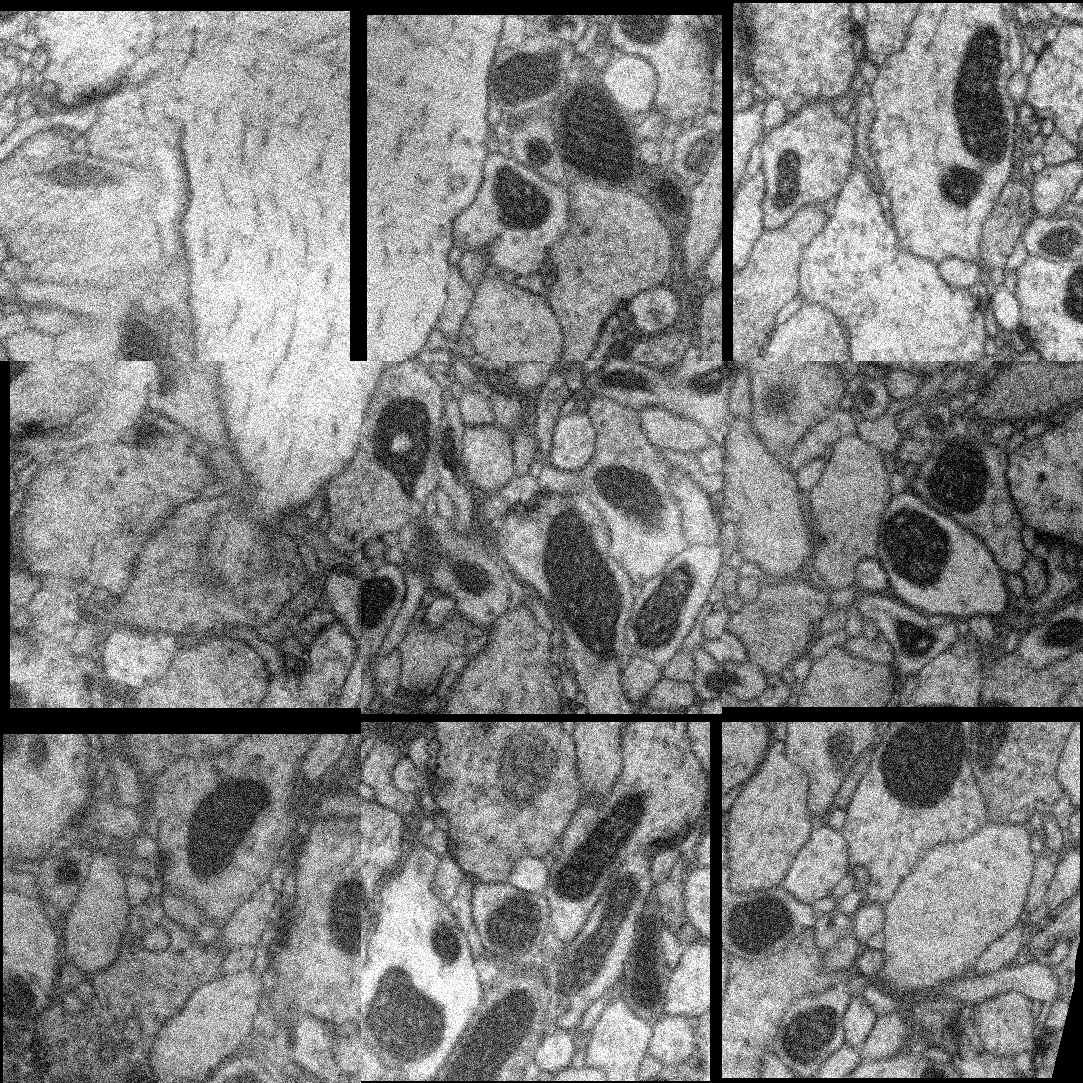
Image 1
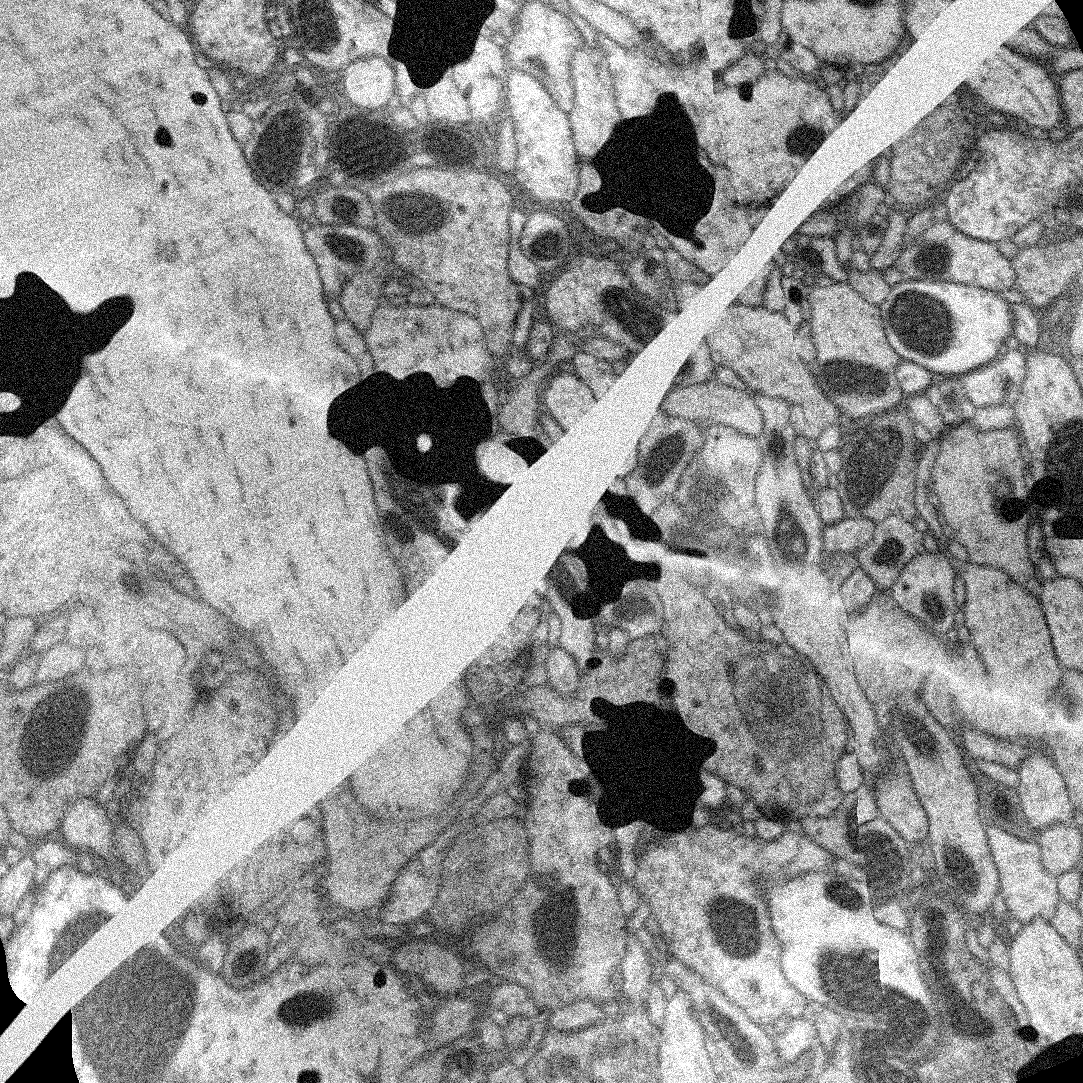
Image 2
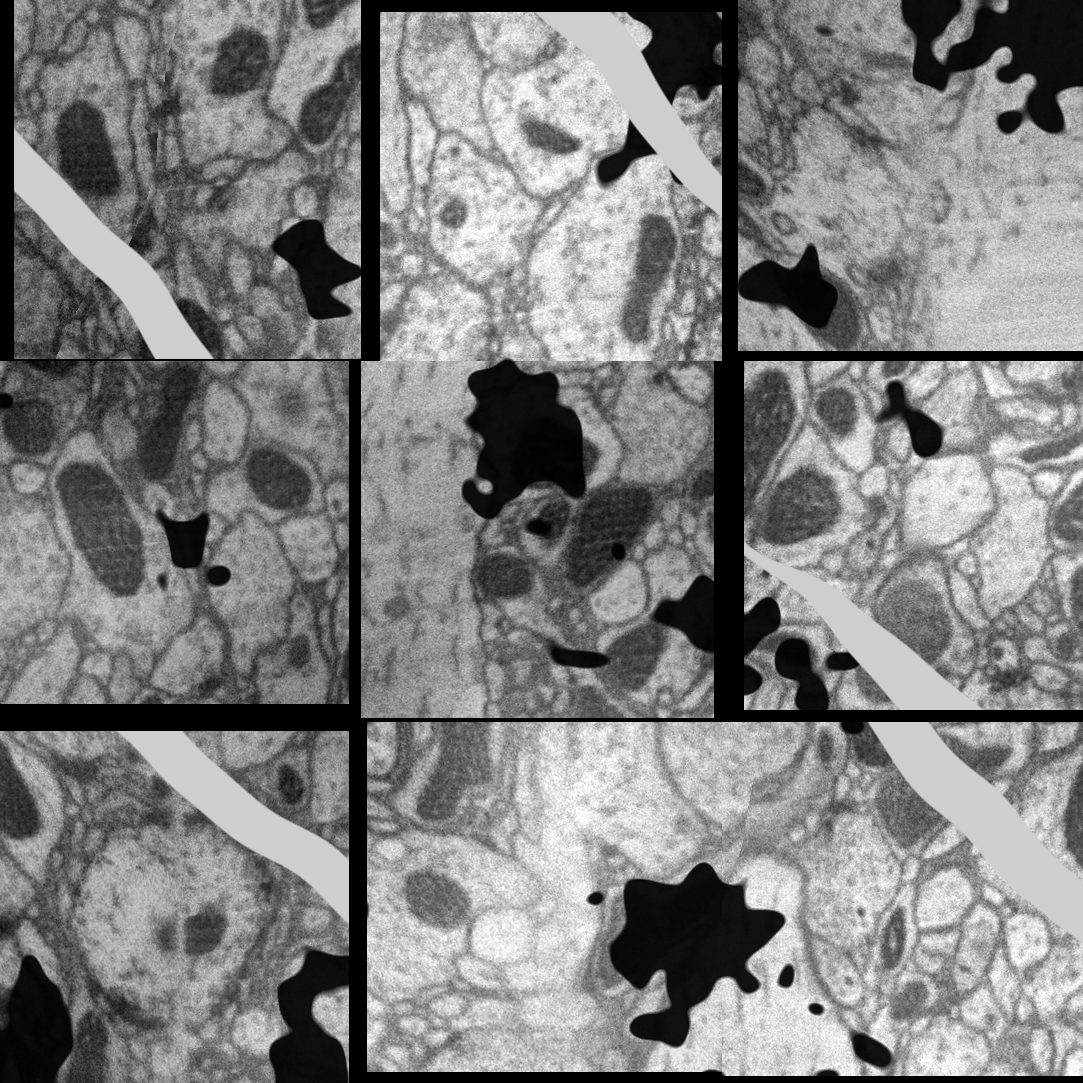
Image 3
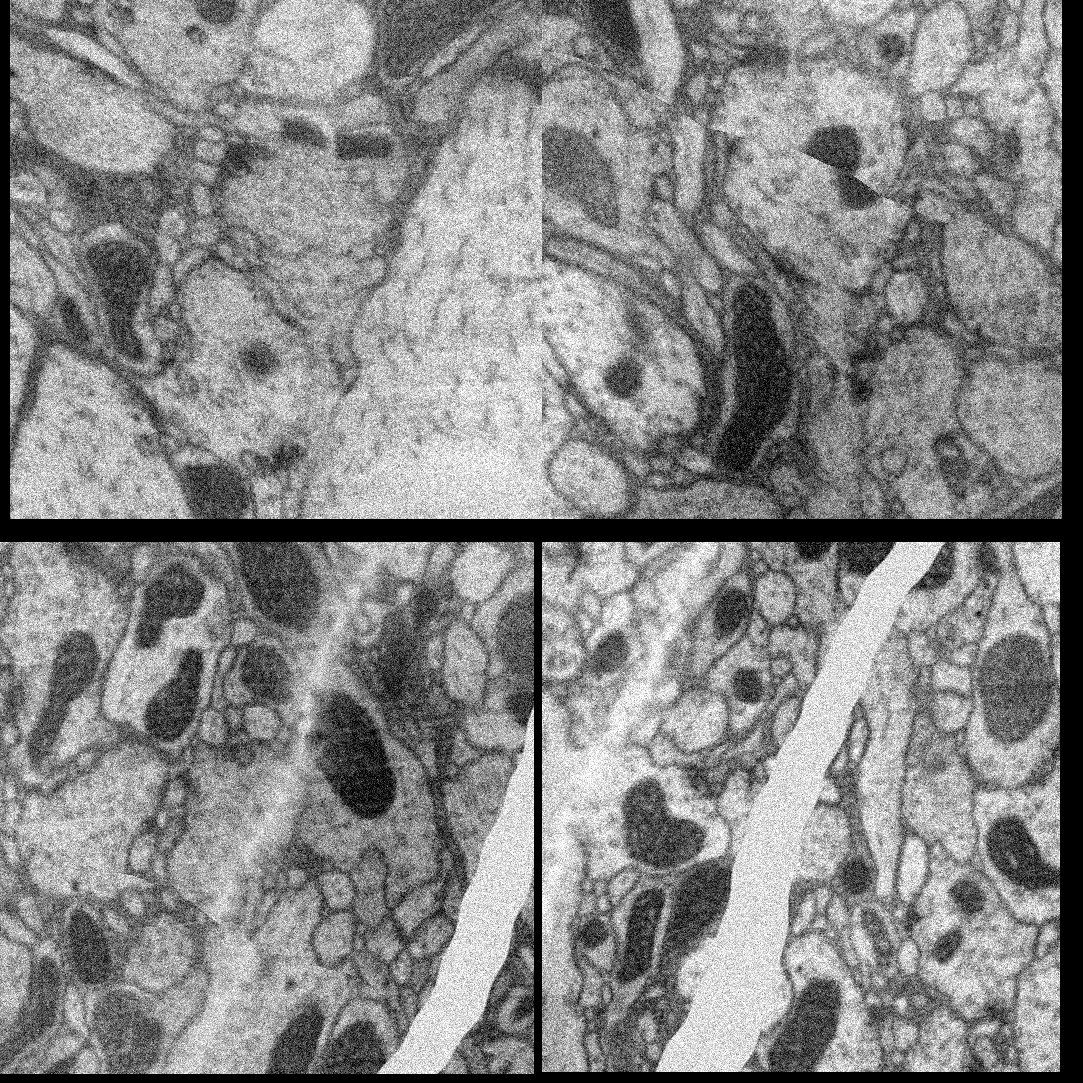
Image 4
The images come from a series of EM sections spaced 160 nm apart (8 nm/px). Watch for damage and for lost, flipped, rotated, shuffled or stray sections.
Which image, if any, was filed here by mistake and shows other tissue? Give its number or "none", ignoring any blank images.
none

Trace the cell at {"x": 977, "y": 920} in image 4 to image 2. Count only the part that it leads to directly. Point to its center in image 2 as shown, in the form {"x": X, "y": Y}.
{"x": 543, "y": 47}

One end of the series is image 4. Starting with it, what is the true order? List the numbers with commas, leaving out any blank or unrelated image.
4, 3, 1, 2

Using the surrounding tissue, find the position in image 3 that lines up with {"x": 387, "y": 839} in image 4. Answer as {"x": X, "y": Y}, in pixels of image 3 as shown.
{"x": 141, "y": 616}

